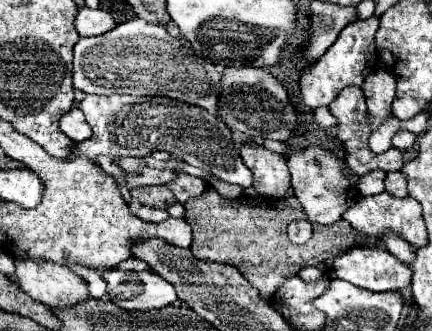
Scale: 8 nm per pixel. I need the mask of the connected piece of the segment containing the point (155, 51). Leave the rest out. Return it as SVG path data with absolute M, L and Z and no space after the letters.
M134 18L118 24L114 30L80 38L74 46L74 88L86 94L134 94L164 96L192 106L200 106L218 116L220 78L214 64L196 50L172 38L164 26Z

